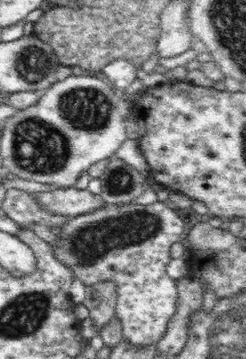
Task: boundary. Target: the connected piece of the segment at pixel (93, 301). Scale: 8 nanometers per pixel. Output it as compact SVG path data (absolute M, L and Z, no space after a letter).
M105 283L92 287L85 298L84 305L99 334L101 328L114 318L114 302L115 288Z

